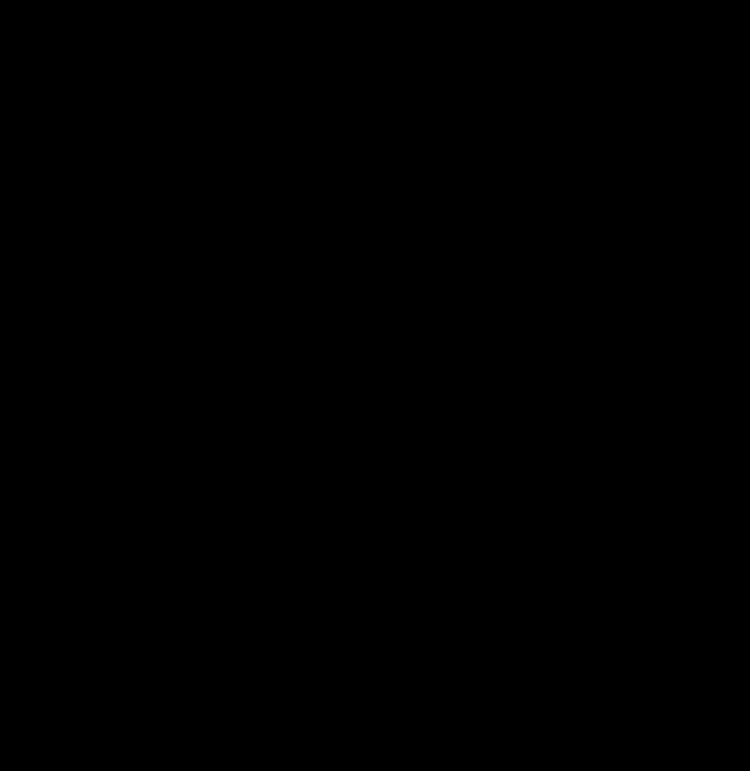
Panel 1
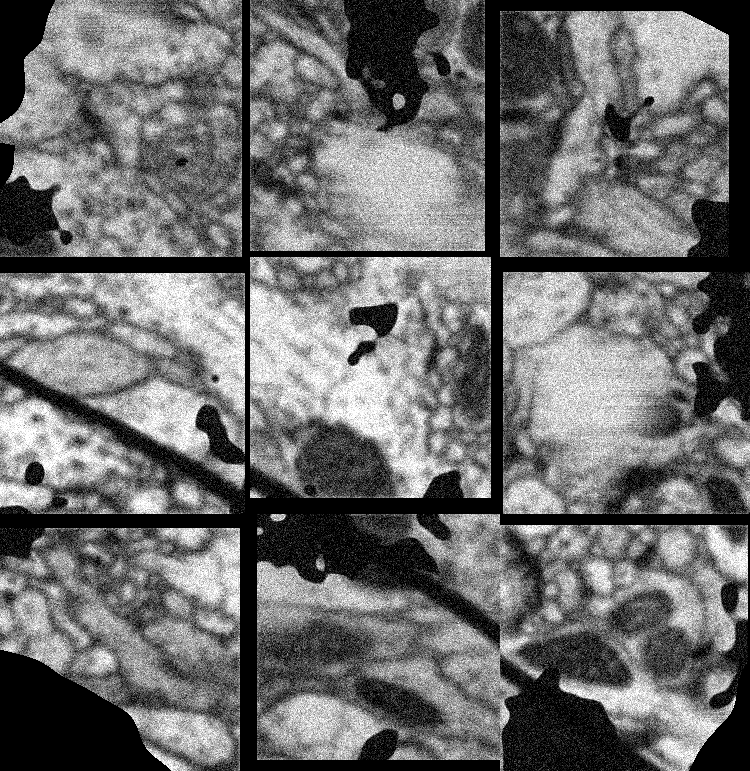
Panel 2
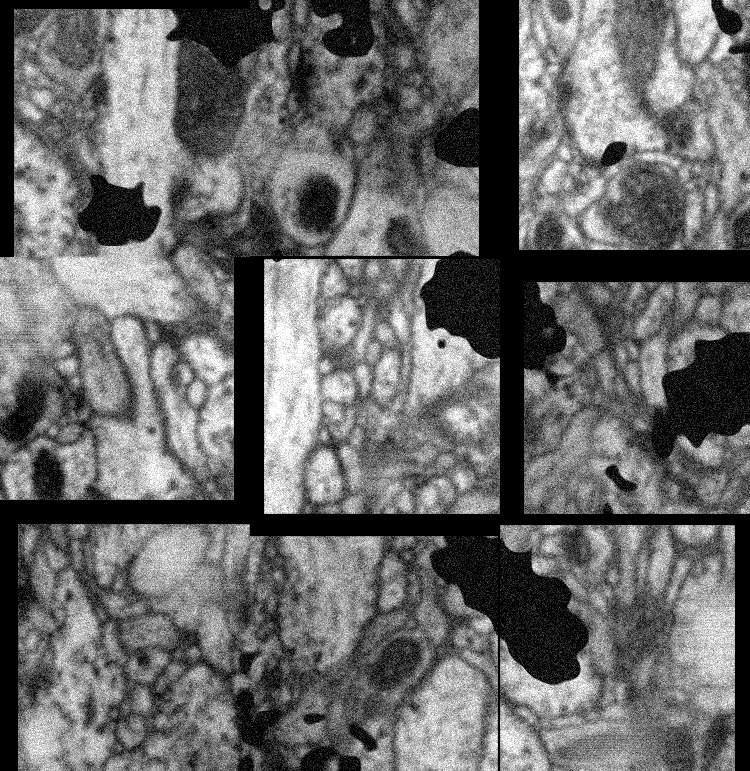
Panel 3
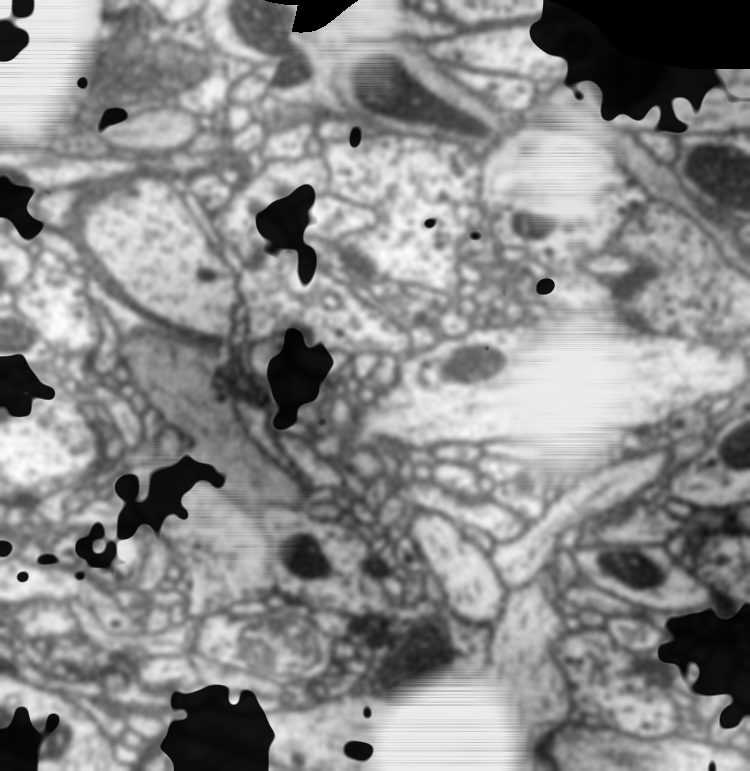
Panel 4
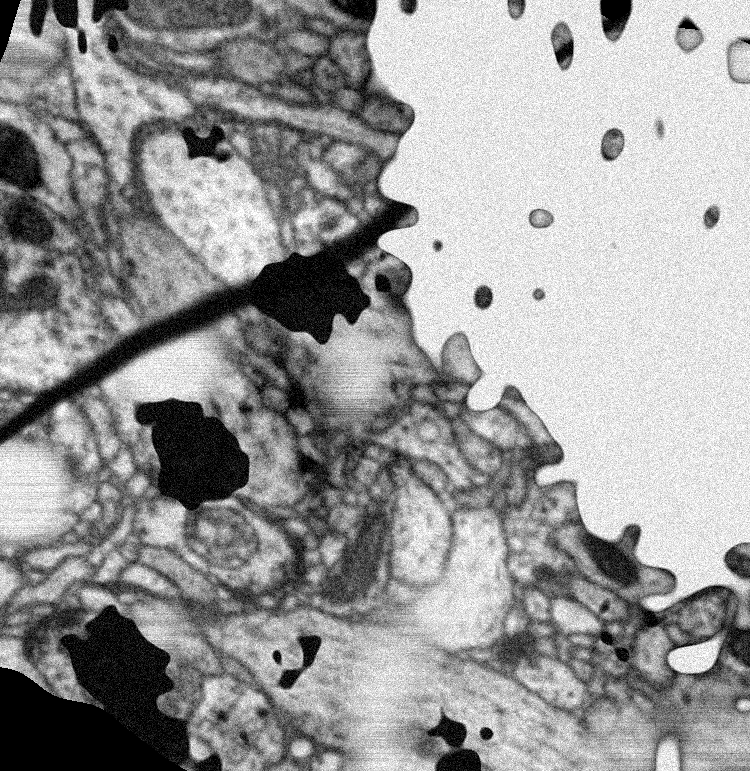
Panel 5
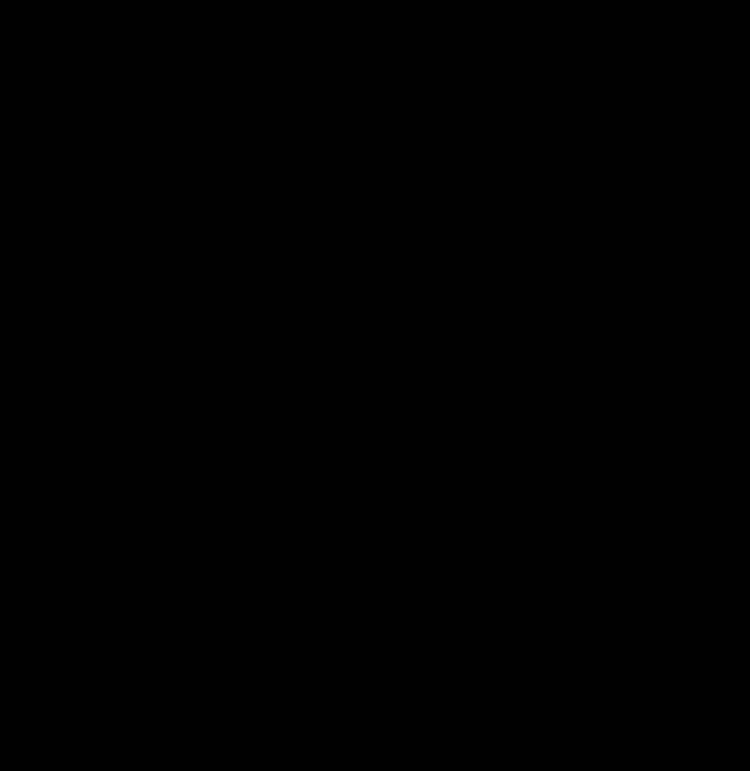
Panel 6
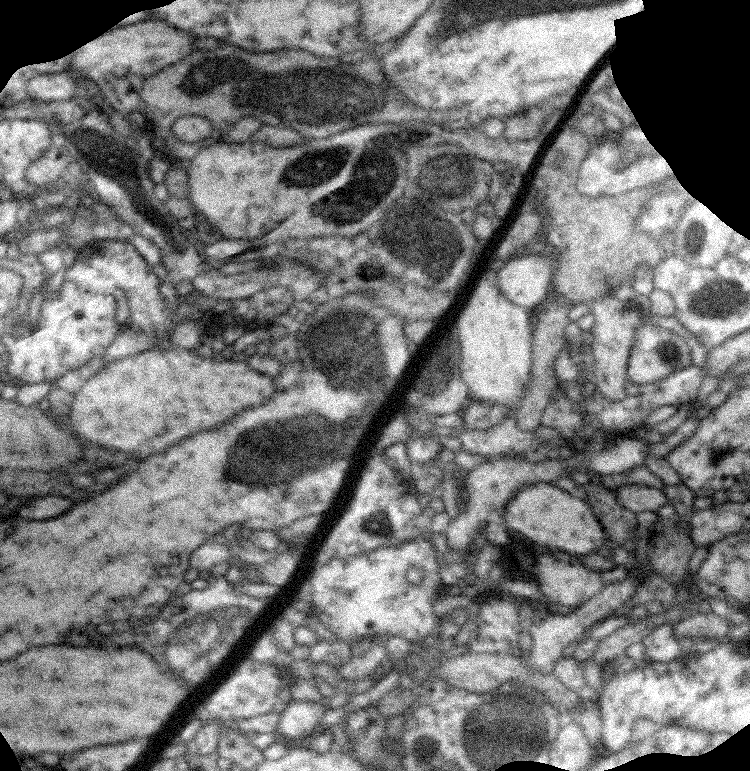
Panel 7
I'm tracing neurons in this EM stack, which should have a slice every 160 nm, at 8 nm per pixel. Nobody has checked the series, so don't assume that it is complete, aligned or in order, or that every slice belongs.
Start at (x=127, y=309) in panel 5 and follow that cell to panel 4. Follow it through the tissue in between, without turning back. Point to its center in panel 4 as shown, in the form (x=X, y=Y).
(x=126, y=422)

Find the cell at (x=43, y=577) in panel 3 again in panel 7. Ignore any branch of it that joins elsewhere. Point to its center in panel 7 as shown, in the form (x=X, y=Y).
(x=698, y=626)

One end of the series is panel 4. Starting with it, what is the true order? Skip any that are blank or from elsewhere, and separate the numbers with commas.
4, 5, 2, 7, 3

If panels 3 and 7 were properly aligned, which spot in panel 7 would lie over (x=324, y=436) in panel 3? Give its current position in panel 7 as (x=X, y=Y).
(x=263, y=753)

